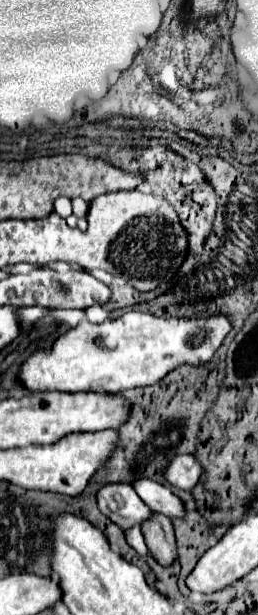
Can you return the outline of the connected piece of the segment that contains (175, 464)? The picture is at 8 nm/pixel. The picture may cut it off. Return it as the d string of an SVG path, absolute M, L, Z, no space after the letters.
M179 455L167 465L167 471L163 475L167 483L179 489L193 489L201 481L203 467L193 455Z

